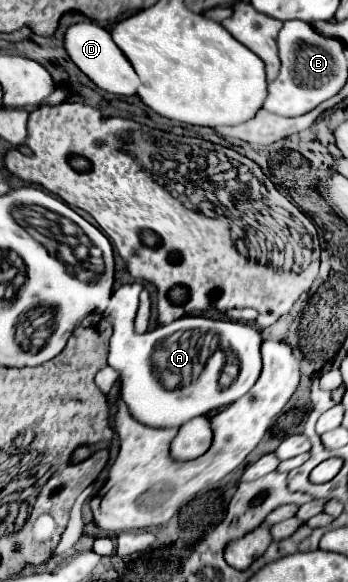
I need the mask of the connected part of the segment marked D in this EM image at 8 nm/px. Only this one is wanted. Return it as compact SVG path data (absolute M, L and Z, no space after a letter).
M83 21L77 25L67 27L65 37L63 37L63 47L67 51L67 55L71 57L71 61L103 91L109 91L113 95L135 95L137 87L139 87L139 79L135 69L129 65L129 61L125 59L125 55L115 47L111 35L99 27L93 21Z

